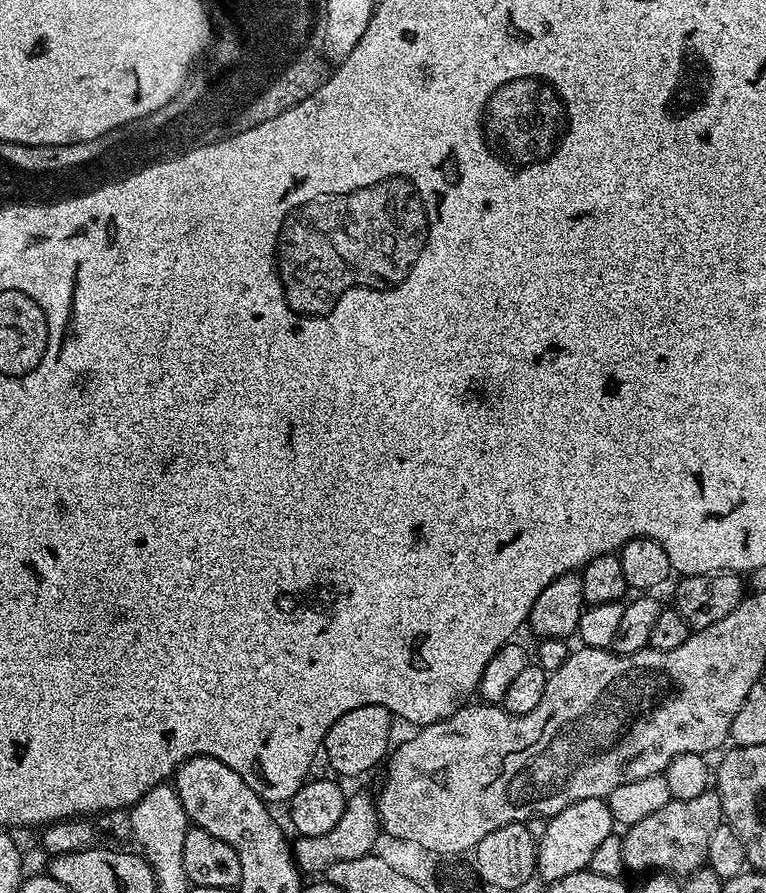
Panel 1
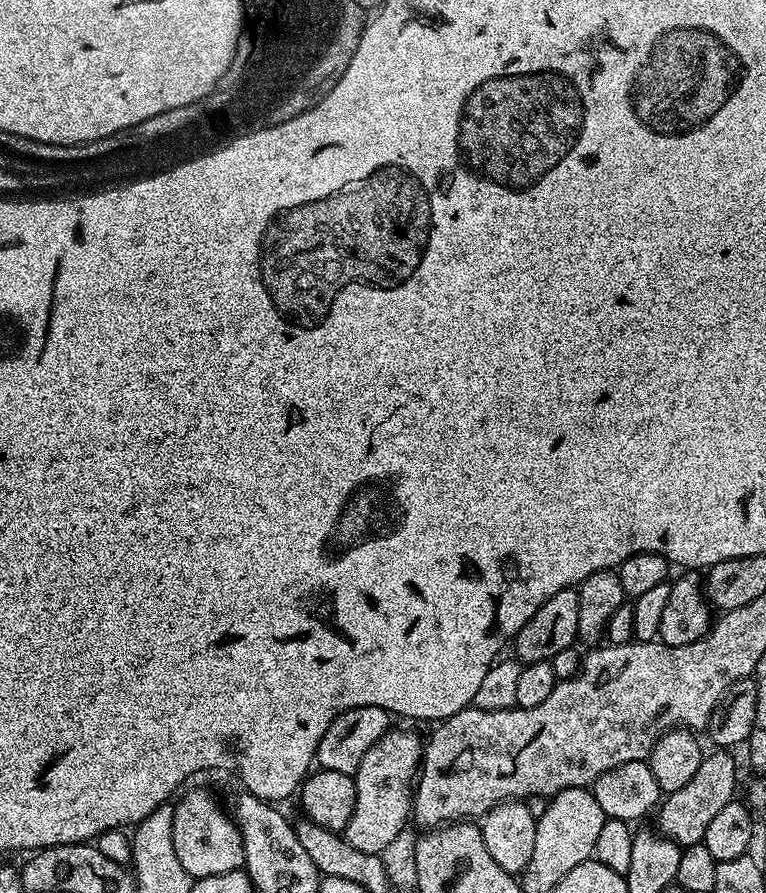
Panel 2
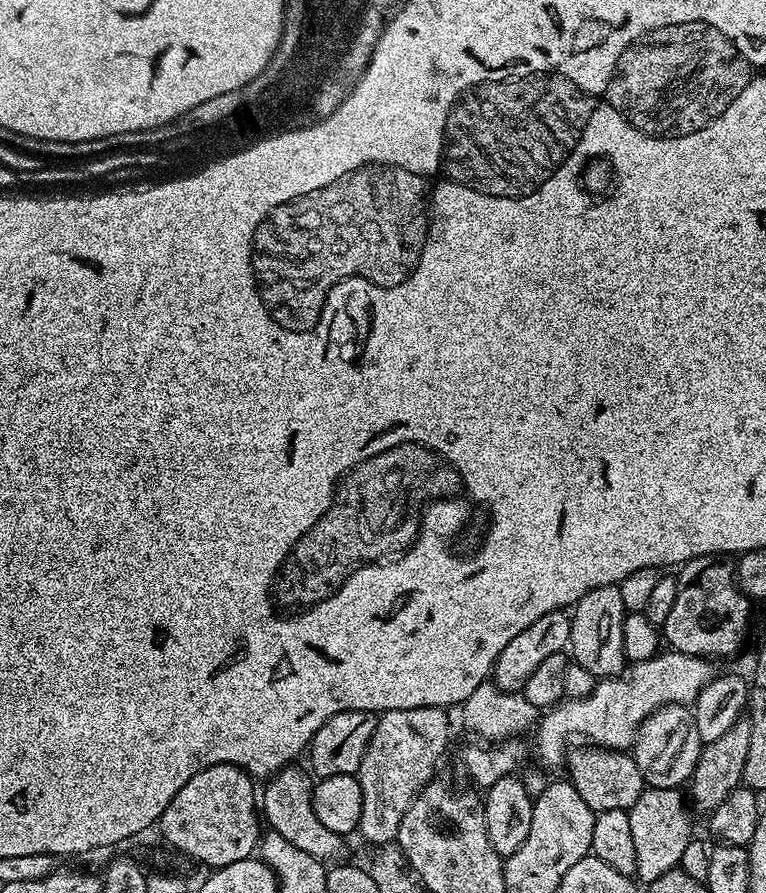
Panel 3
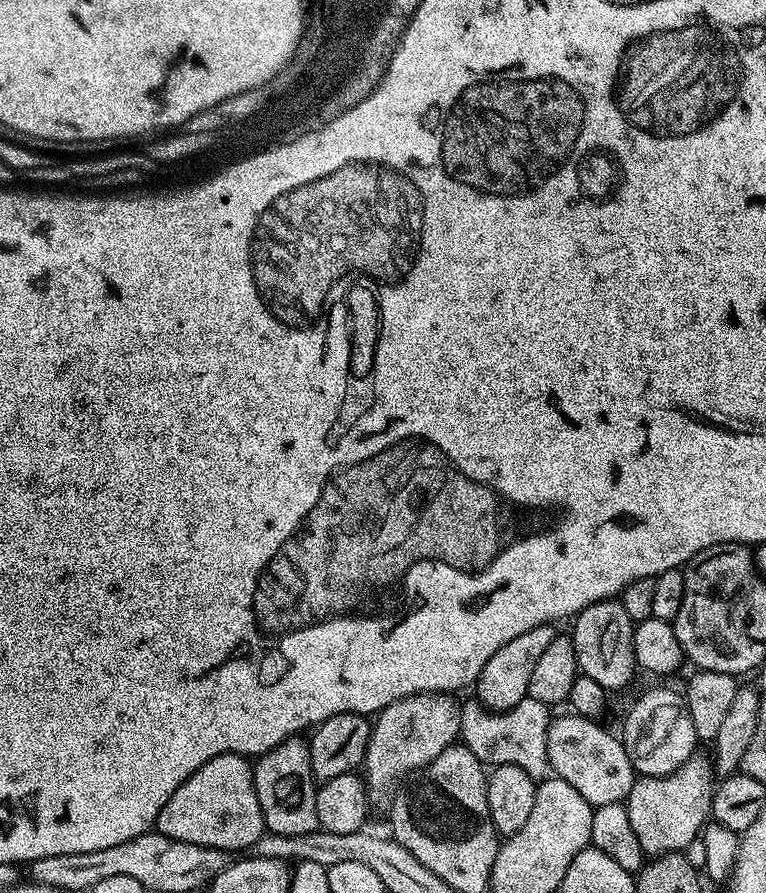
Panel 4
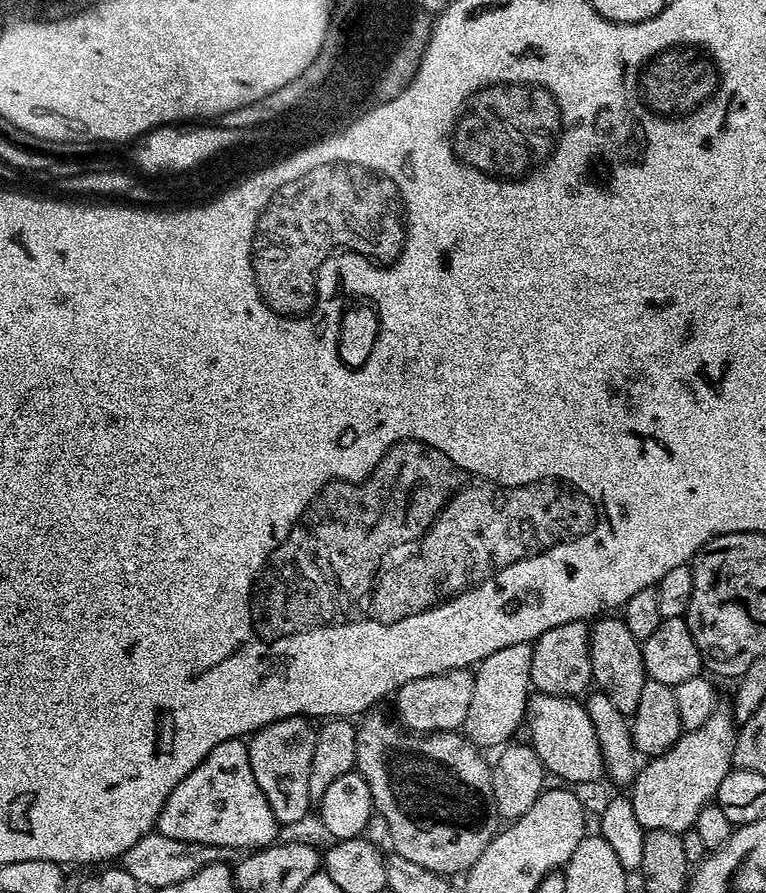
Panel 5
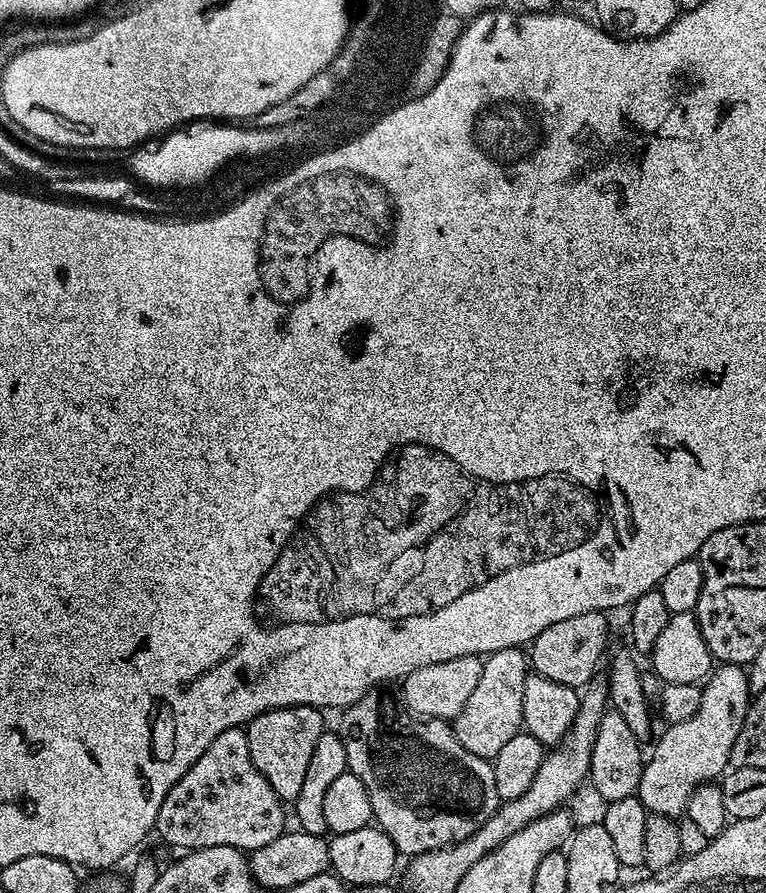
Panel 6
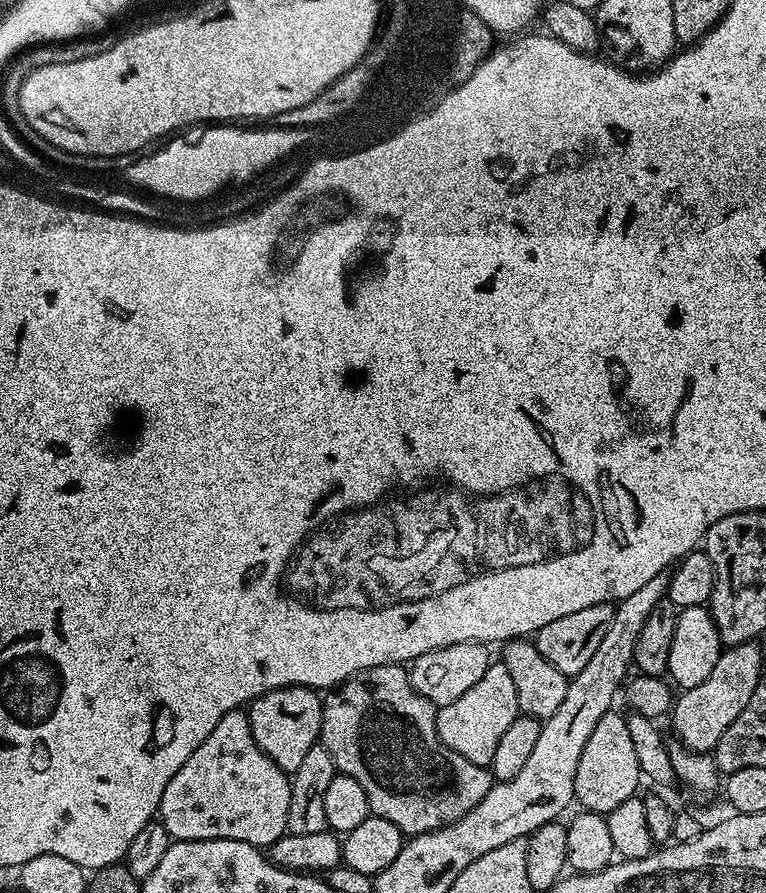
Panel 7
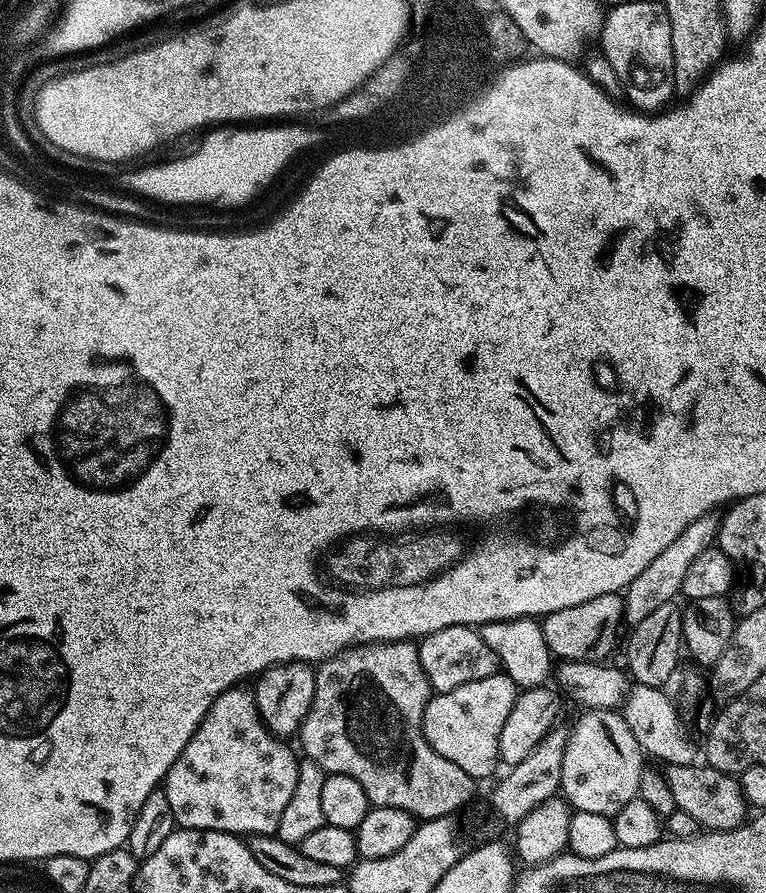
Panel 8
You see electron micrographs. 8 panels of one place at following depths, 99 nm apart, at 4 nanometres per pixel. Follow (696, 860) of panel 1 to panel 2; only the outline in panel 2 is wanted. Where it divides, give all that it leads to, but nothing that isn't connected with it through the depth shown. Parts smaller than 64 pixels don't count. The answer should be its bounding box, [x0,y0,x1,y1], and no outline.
[655,750,737,846]

